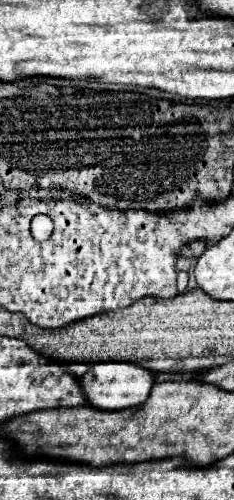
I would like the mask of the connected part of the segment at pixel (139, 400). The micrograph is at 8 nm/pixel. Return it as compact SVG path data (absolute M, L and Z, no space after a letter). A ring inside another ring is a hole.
M126 361L96 363L96 365L92 365L92 369L88 373L82 375L82 389L88 397L88 403L92 407L104 409L104 411L132 409L132 407L146 403L152 387L154 387L154 373L140 365L132 365Z

